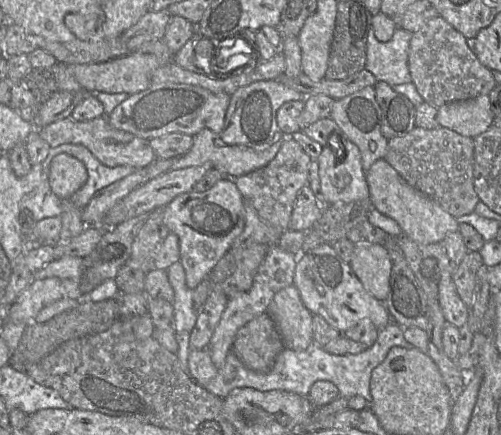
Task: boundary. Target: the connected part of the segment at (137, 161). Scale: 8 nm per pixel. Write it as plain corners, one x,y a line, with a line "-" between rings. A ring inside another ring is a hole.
103,116
90,121
75,121
71,117
38,128
39,135
51,148
63,144
80,144
88,148
91,153
105,166
117,167
127,165
142,169
151,165
157,158
149,144
149,140
142,139
131,133
114,128

